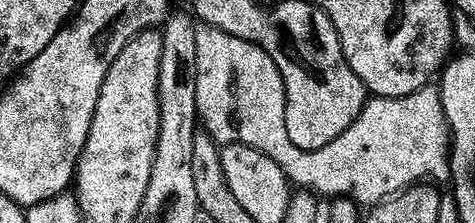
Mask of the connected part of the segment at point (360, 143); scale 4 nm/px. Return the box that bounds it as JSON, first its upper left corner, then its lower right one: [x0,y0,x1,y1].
[196,26,449,205]

